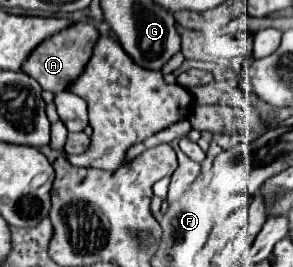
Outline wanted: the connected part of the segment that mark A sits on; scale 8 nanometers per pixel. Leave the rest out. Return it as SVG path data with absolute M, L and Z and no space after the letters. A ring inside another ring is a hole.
M75 23L65 31L59 31L57 35L51 35L49 39L45 39L45 43L41 43L41 47L35 47L29 55L29 59L25 59L21 71L25 71L27 75L31 75L33 79L37 79L37 83L51 93L59 93L65 91L73 79L77 79L83 71L83 67L87 65L87 59L91 55L93 49L93 41L99 37L97 29L89 23Z

